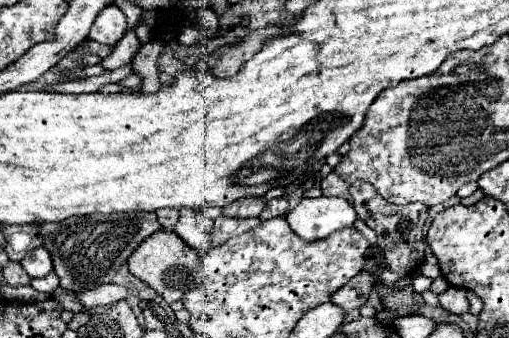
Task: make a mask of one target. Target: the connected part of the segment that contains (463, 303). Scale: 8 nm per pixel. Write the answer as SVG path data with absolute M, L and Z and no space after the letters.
M451 286L443 294L439 294L438 299L440 305L449 312L455 312L455 314L469 312L469 300L465 298L465 290L463 288Z

